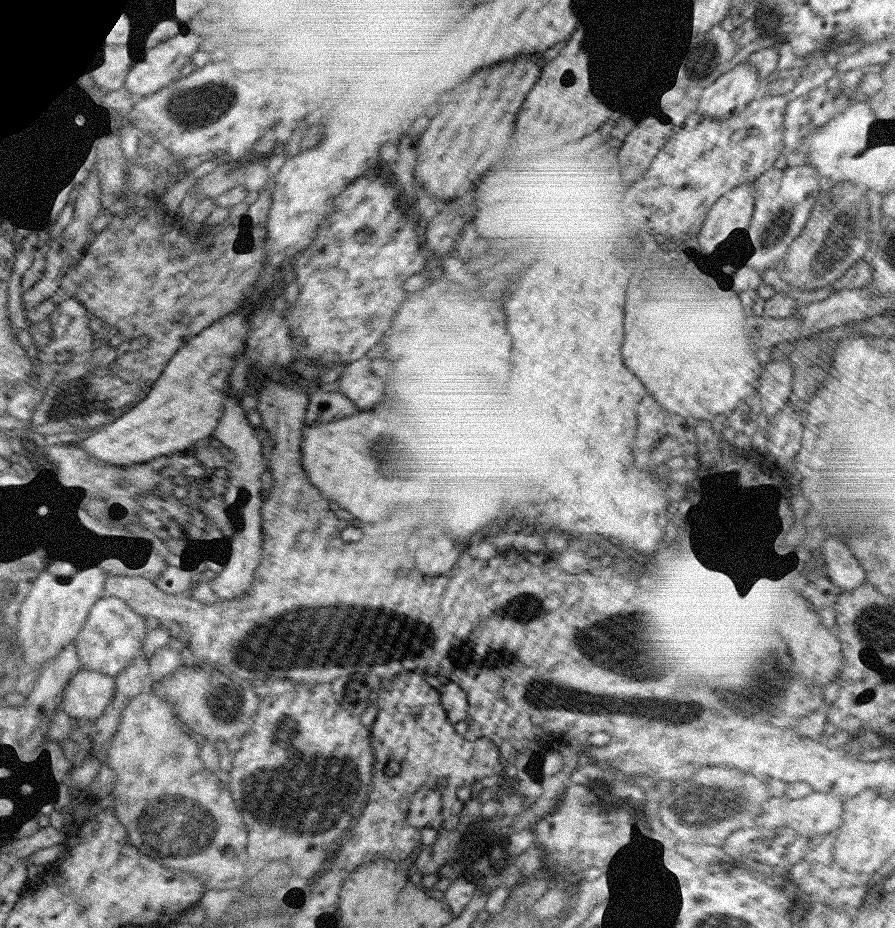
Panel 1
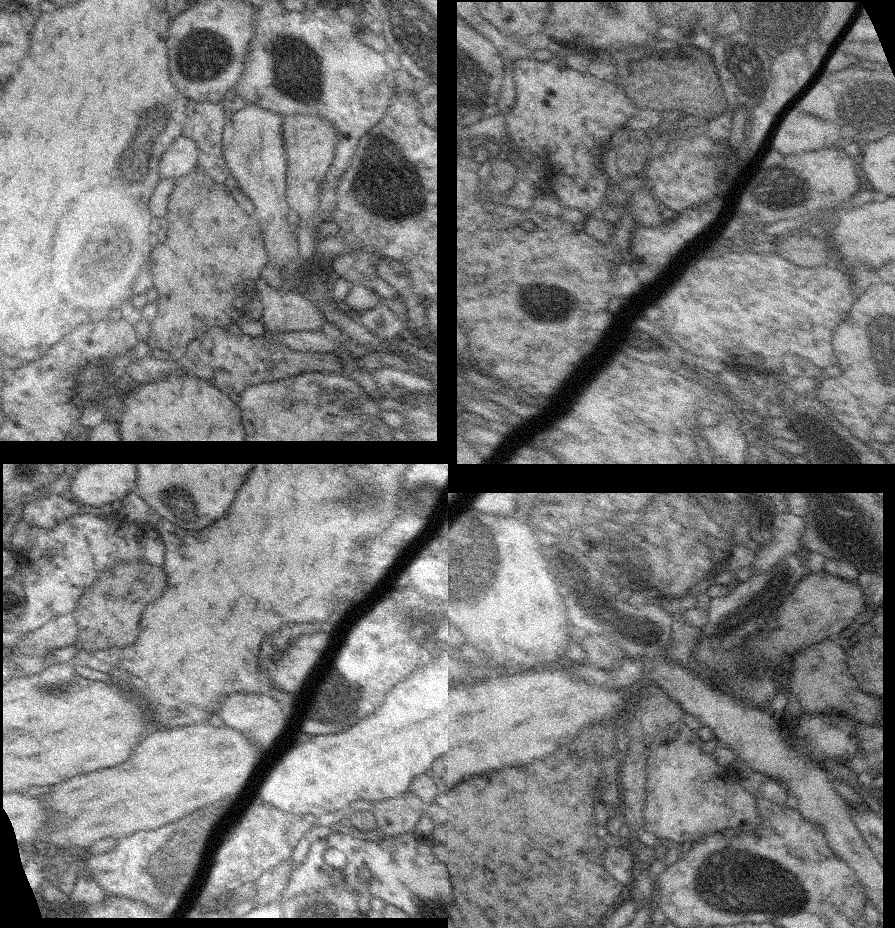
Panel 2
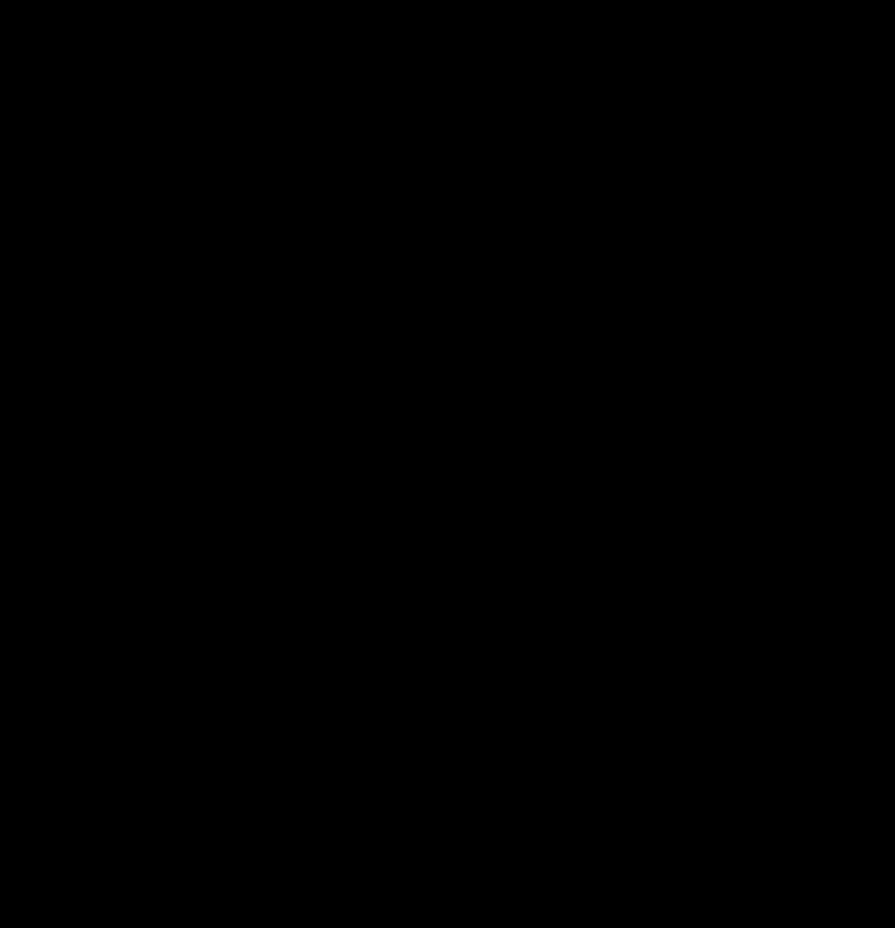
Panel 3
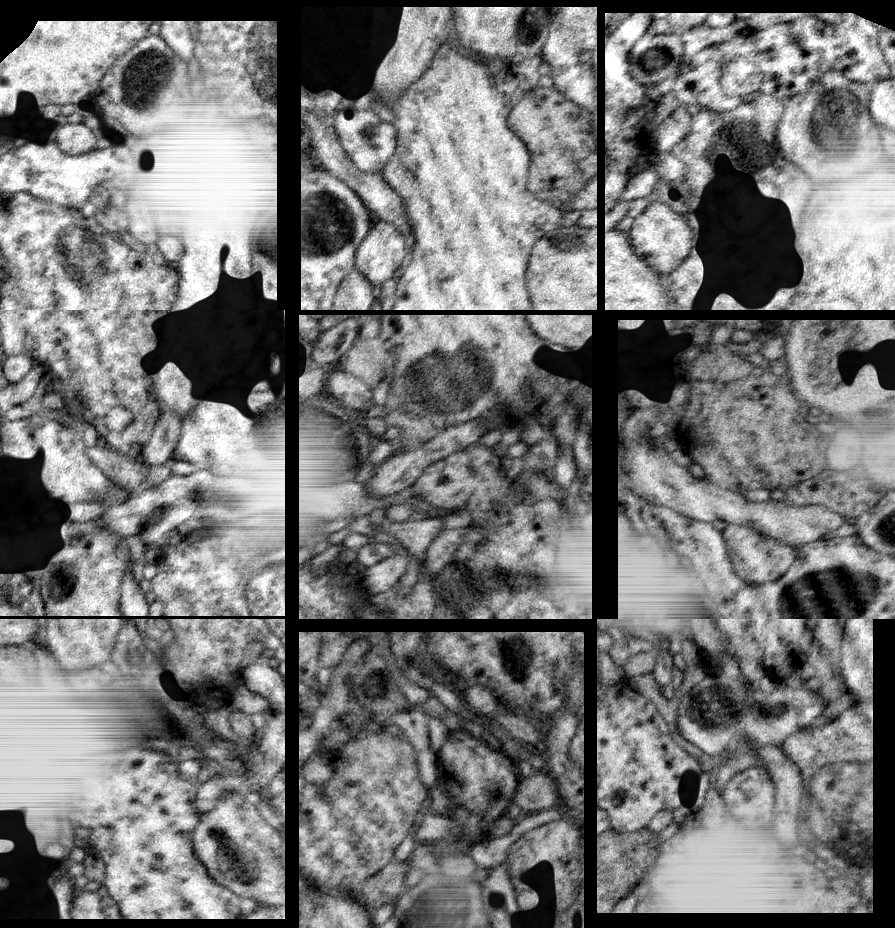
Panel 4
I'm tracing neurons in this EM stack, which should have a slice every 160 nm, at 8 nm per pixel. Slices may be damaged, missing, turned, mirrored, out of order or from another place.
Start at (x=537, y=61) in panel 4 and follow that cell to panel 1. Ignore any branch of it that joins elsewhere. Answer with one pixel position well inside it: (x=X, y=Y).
(x=567, y=436)

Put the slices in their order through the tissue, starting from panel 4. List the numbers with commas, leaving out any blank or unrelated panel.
4, 2, 1

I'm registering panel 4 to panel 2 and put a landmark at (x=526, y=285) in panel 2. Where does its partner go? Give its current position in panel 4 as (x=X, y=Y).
(x=543, y=654)

